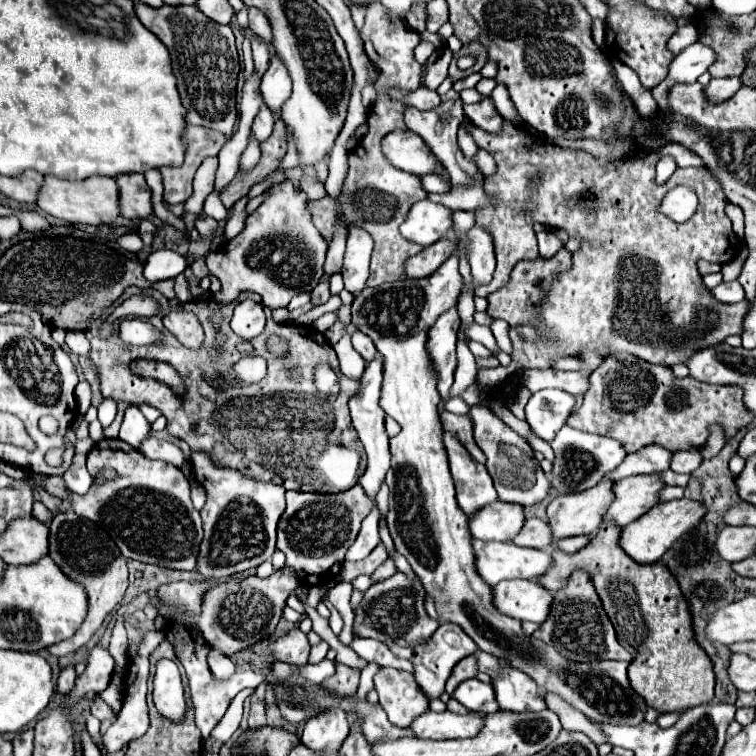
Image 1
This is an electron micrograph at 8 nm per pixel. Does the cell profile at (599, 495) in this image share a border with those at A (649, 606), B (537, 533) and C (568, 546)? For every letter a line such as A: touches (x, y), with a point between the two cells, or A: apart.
A: touches (598, 527)
B: touches (551, 531)
C: touches (573, 535)

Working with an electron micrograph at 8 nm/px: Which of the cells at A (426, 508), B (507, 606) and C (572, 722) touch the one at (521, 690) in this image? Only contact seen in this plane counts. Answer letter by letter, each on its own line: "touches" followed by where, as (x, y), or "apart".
A: touches (525, 673)
B: apart
C: touches (544, 700)

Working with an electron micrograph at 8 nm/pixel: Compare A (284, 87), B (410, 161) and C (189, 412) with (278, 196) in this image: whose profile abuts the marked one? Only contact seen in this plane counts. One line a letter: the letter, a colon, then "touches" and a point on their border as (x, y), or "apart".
A: apart
B: apart
C: touches (214, 300)

